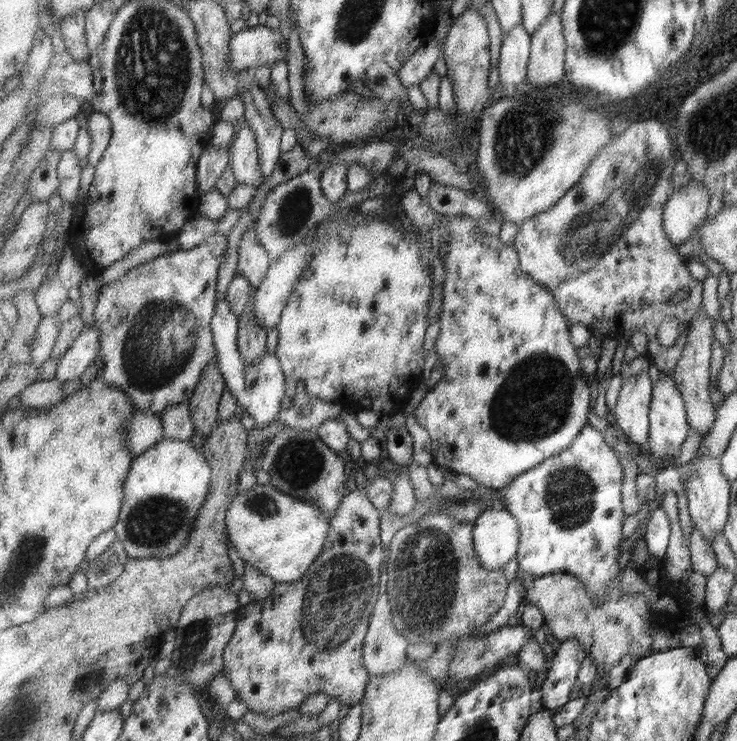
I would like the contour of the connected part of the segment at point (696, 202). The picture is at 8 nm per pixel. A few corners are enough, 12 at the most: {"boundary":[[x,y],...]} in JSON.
{"boundary":[[692,182],[664,209],[675,248],[685,244],[710,212],[710,191]]}

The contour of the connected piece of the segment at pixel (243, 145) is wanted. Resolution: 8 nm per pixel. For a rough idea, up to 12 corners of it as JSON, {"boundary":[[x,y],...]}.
{"boundary":[[239,124],[229,150],[239,185],[259,187],[255,131]]}

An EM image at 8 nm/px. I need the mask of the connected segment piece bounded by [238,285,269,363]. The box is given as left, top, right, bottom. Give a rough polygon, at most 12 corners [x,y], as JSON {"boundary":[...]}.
{"boundary":[[258,288],[240,315],[238,345],[253,363],[267,352],[267,327],[255,317]]}

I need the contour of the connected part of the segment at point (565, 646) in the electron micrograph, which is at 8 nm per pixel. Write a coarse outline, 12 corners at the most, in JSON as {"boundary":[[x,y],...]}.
{"boundary":[[577,640],[554,653],[541,702],[556,713],[575,694],[587,652]]}

